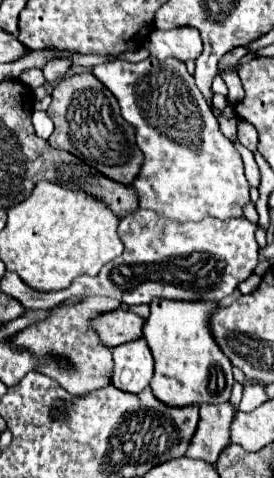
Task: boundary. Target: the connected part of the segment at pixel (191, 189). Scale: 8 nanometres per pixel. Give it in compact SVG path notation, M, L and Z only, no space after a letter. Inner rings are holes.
M145 58L141 62L115 60L93 66L93 74L111 90L121 106L123 118L135 128L137 146L145 156L143 166L133 182L139 194L141 208L153 210L177 222L203 220L207 216L215 216L219 220L243 218L243 206L249 202L249 184L243 174L241 154L235 150L233 142L221 132L219 122L211 112L211 106L205 102L183 62L155 58Z

